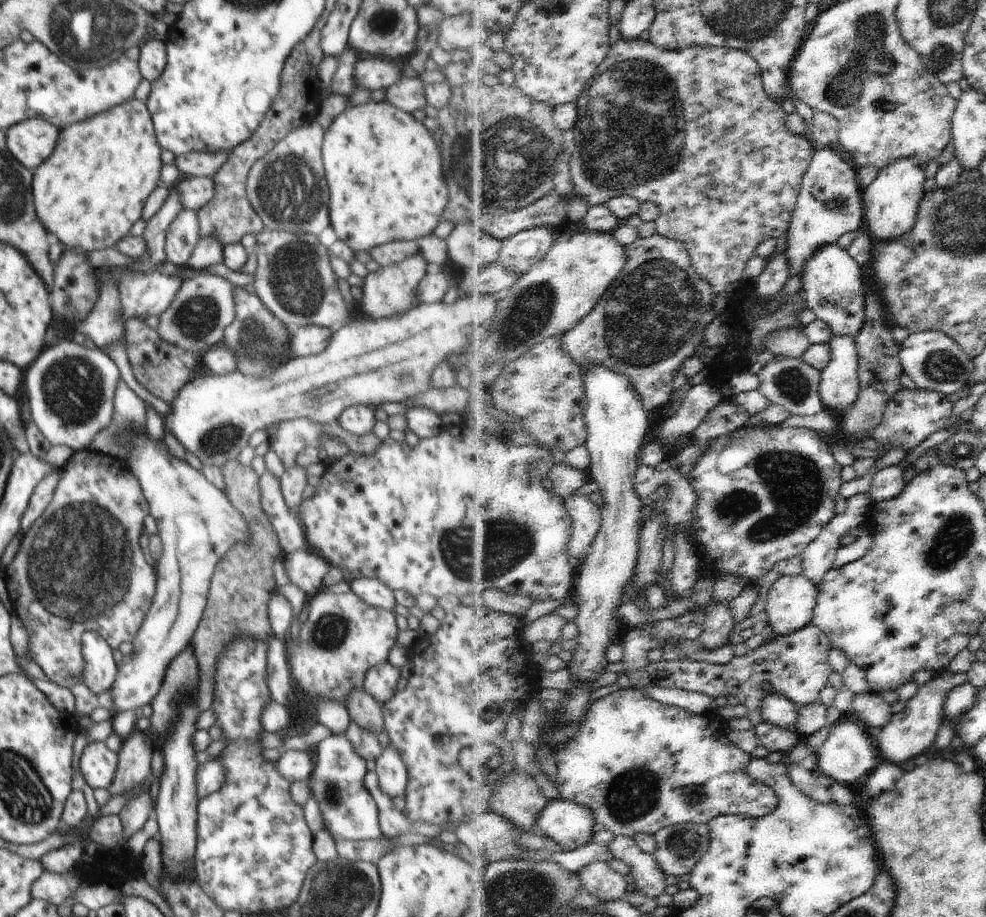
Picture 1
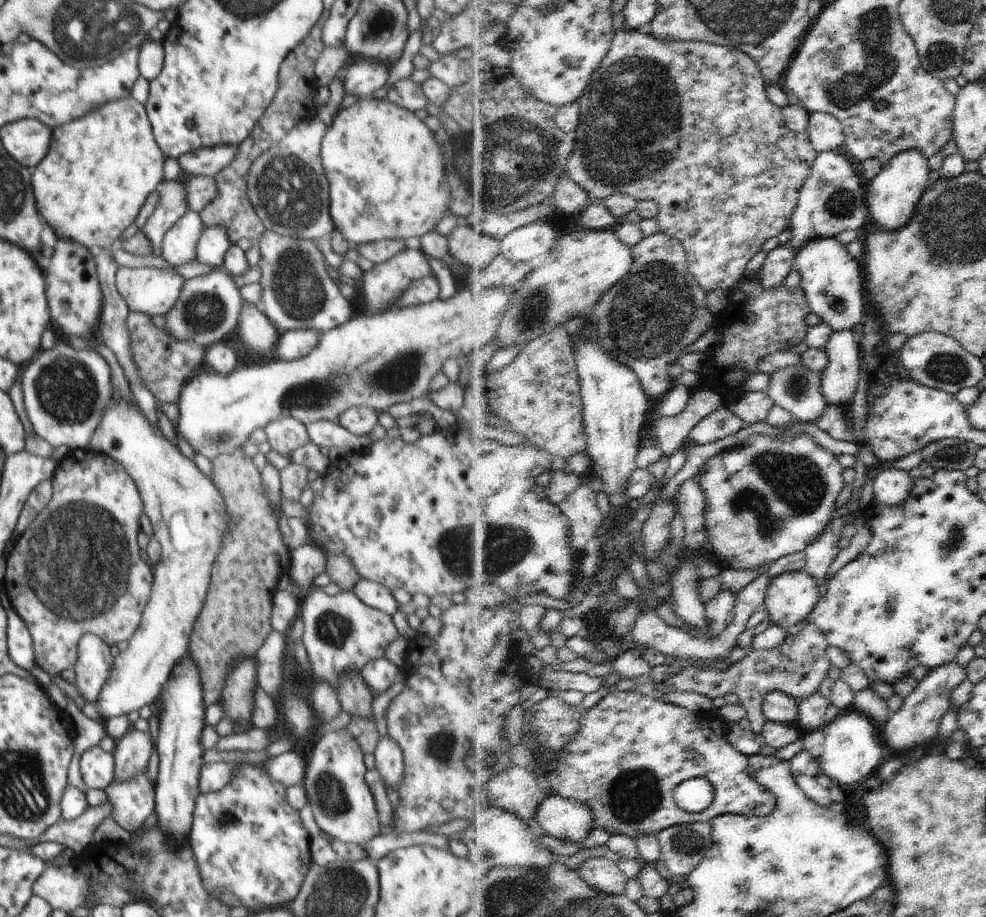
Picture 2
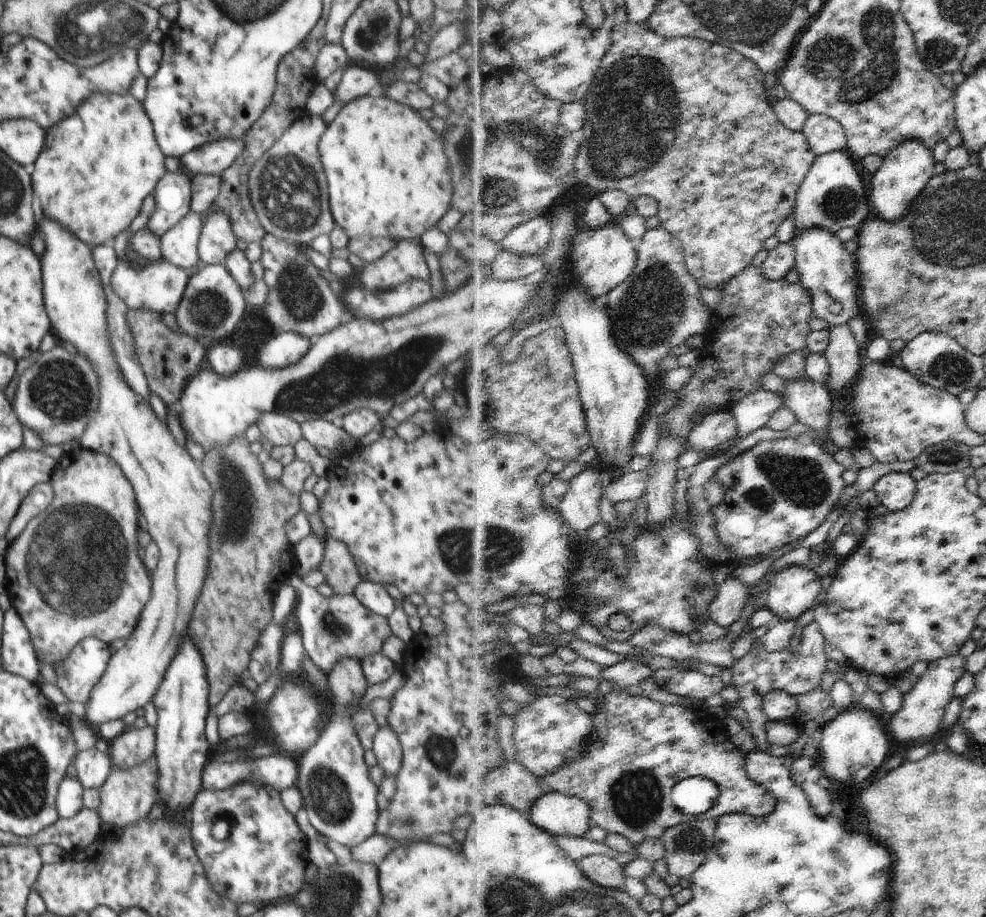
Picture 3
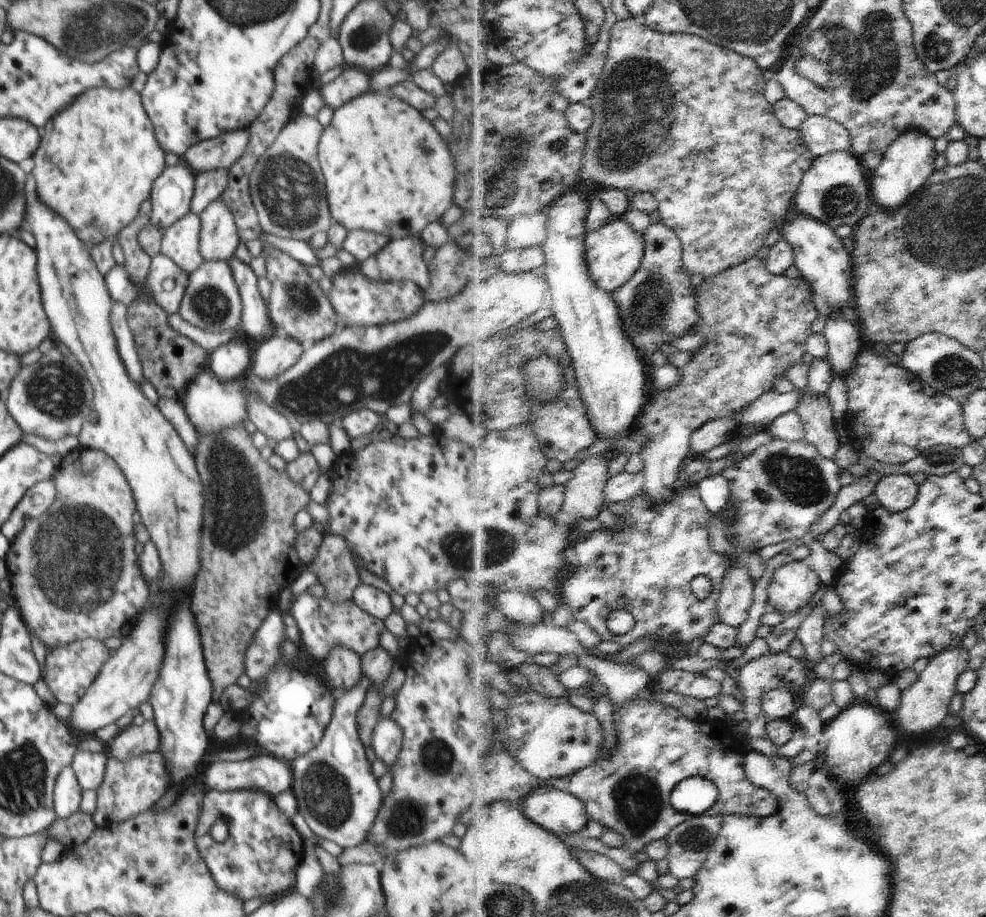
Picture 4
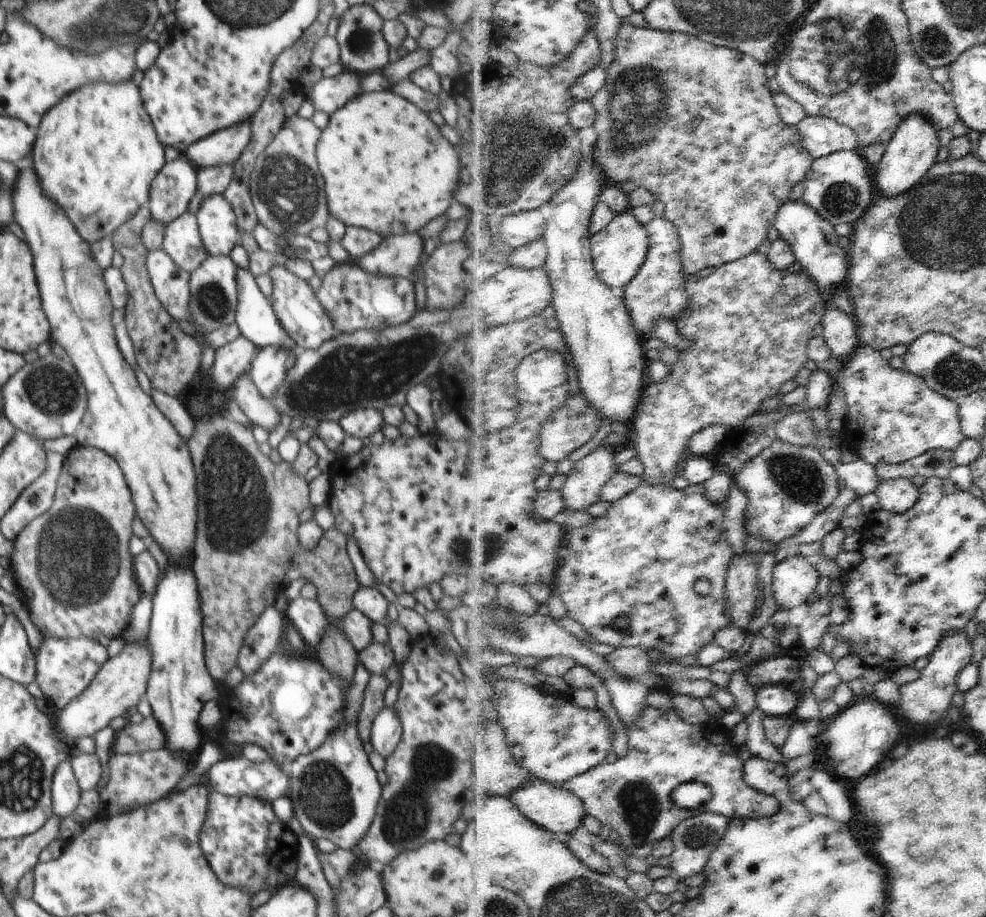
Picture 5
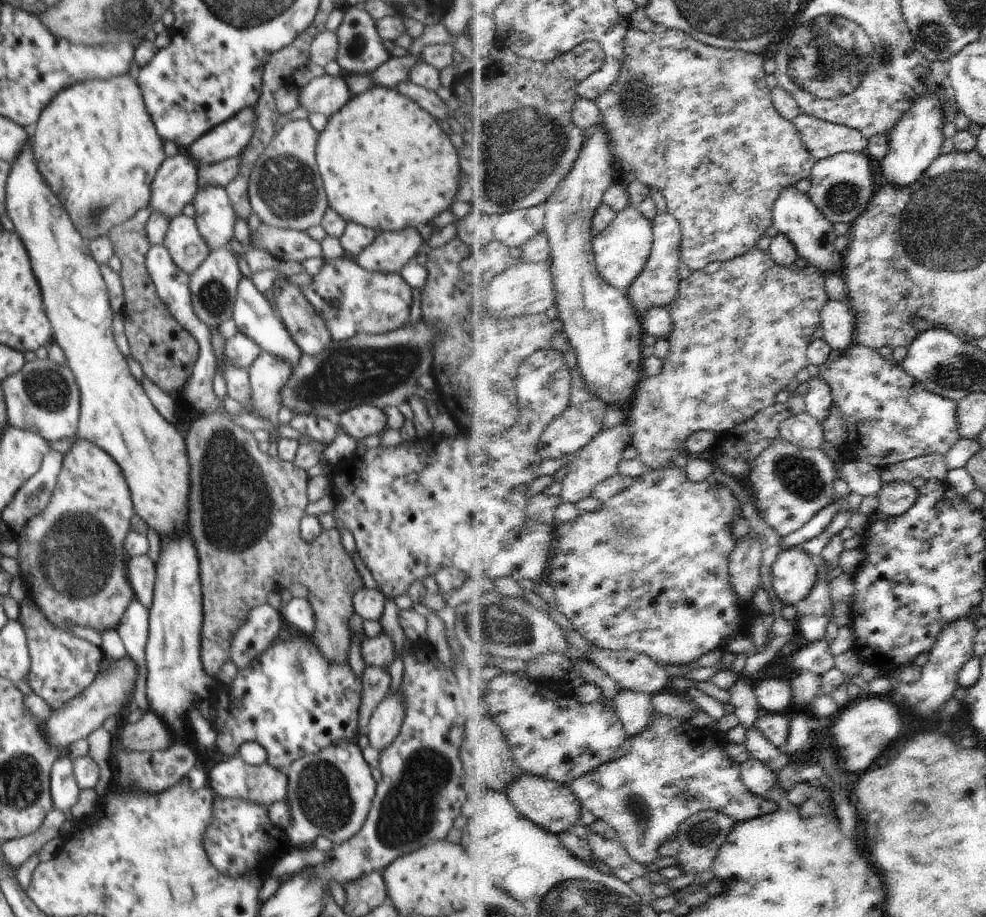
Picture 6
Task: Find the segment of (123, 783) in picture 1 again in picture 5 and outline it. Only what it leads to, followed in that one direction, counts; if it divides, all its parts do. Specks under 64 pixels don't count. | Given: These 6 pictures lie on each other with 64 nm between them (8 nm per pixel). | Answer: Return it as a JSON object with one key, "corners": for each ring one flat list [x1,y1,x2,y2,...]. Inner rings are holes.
{"corners":[[150,716,136,724,129,722,117,732,112,752,116,754,136,754,165,748,165,736,158,721]]}

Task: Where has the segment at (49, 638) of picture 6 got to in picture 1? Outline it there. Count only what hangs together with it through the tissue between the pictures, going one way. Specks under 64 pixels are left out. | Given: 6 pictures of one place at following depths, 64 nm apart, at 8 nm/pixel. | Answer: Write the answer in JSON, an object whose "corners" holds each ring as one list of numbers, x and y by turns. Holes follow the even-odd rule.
{"corners":[[88,631,81,638,84,670,83,682,100,696,109,690,118,674,118,667,112,657,108,641,96,631]]}

